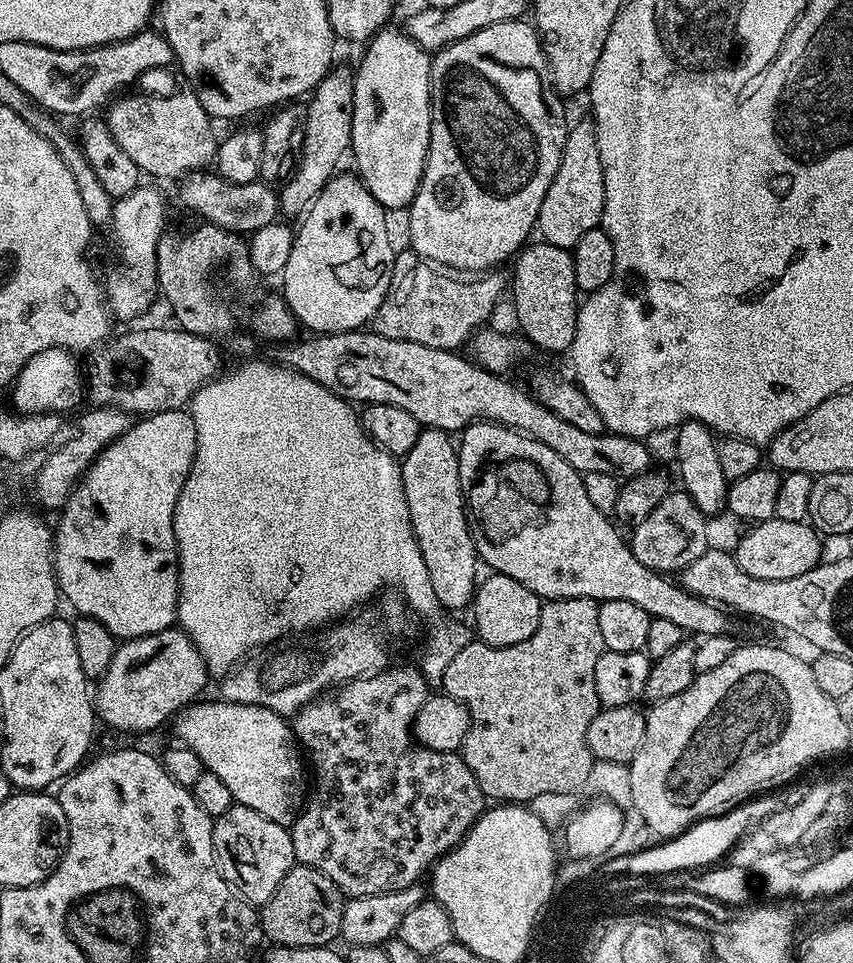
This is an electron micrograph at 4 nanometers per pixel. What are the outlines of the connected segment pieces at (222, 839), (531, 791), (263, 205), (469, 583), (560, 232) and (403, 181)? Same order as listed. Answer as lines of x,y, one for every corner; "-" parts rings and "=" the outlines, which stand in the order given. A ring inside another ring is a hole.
233,803
226,814
215,817
212,833
216,865
221,876
226,877
229,884
253,906
264,905
296,864
291,831
285,825
258,814
258,810
=
562,598
541,603
538,630
534,630
534,634
530,634
530,638
526,638
526,642
499,648
483,644
479,638
476,638
466,646
462,646
462,650
458,650
458,654
454,654
450,666
446,666
443,691
456,700
461,700
468,708
472,719
470,730
464,739
462,755
466,766
470,766
474,778
478,778
478,786
489,801
527,805
542,794
576,794
579,793
580,787
583,789
587,785
594,761
590,746
586,742
586,730
590,730
590,722
594,722
594,718
602,707
598,698
598,690
594,690
594,665
598,663
600,655
606,651
602,642
602,630
598,627
599,609
600,604
590,598
=
215,171
189,172
179,181
180,200
192,212
200,215
201,221
218,226
227,232
251,234
262,230
262,226
277,223
280,198
273,185
257,178
245,184
224,180
=
424,428
418,442
414,442
414,450
407,452
400,460
400,473
402,474
402,490
406,490
406,506
410,506
410,522
414,526
418,550
422,550
422,562
426,562
426,570
430,570
430,582
434,586
434,594
438,594
440,607
444,610
467,609
476,595
478,557
476,543
472,541
464,487
460,484
458,448
453,437
437,428
=
585,118
577,124
575,121
568,129
562,162
558,166
558,174
554,174
554,182
550,182
550,190
546,190
546,198
542,198
535,231
538,236
540,232
539,239
543,243
571,250
576,247
578,238
586,234
586,230
601,227
603,219
604,167
598,154
596,125
=
385,27
372,37
360,69
354,72
354,122
352,123
351,159
356,159
355,171
370,194
385,210
407,209
416,197
424,177
424,163
430,146
432,125
432,56
399,28

